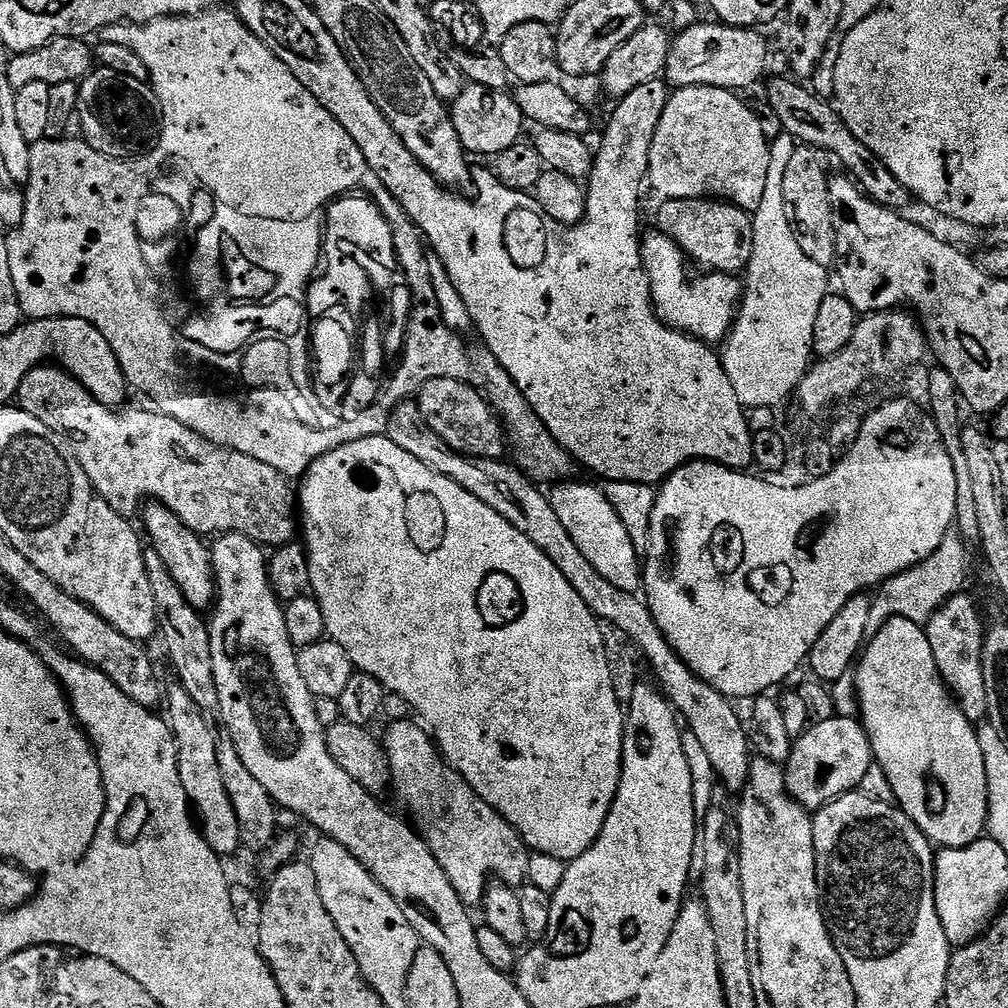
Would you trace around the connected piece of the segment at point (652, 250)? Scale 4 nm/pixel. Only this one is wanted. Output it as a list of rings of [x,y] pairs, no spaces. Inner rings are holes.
[[[652,230],[649,236],[647,233],[643,237],[640,257],[648,276],[656,317],[685,336],[703,340],[709,346],[719,345],[732,330],[742,295],[741,281],[727,272],[708,272],[691,280],[688,277],[690,264],[683,250],[659,230]]]

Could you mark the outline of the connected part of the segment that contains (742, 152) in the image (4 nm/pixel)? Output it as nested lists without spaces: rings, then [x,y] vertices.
[[[694,86],[693,88],[675,89],[668,97],[668,105],[662,110],[662,122],[658,122],[656,133],[650,146],[650,162],[648,163],[647,183],[652,184],[654,191],[664,200],[702,200],[711,198],[737,204],[742,210],[756,213],[762,206],[762,194],[766,194],[766,174],[770,174],[770,136],[764,133],[764,124],[739,100],[735,91],[726,88],[711,88],[710,86]]]

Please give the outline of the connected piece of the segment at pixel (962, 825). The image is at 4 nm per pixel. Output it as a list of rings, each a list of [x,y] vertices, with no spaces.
[[[890,617],[867,641],[855,665],[855,674],[858,716],[872,748],[872,759],[875,767],[884,771],[901,813],[919,828],[921,836],[941,849],[964,848],[981,839],[988,821],[988,787],[982,746],[978,746],[973,721],[966,718],[940,677],[927,631],[904,617]]]

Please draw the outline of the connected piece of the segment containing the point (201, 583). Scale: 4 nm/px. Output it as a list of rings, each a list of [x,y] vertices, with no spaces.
[[[148,502],[143,505],[144,528],[152,539],[151,551],[162,558],[166,570],[170,570],[170,578],[182,590],[186,602],[192,608],[204,610],[216,599],[216,577],[212,575],[212,557],[207,543],[196,533],[191,532],[178,518],[178,514],[170,511],[166,505]]]

